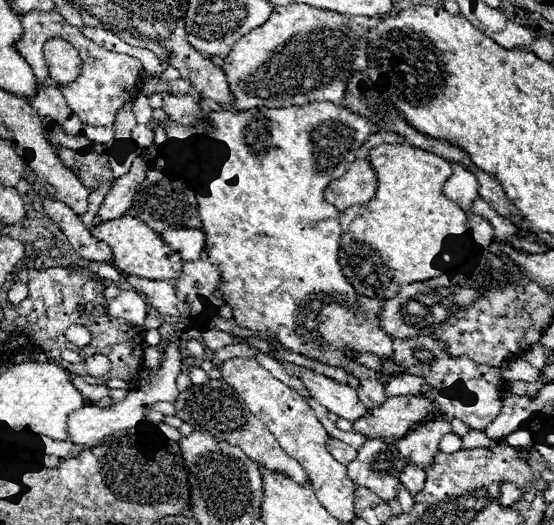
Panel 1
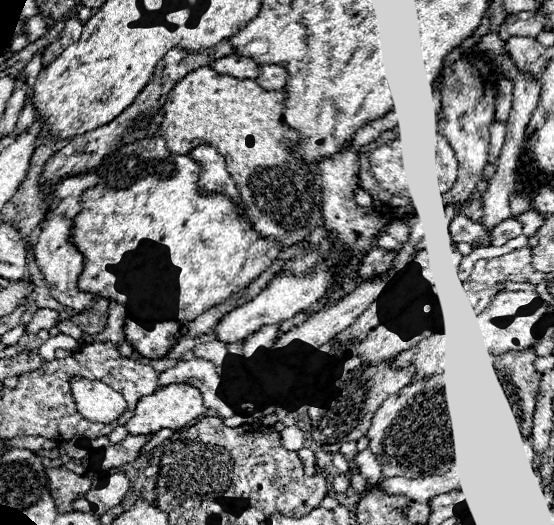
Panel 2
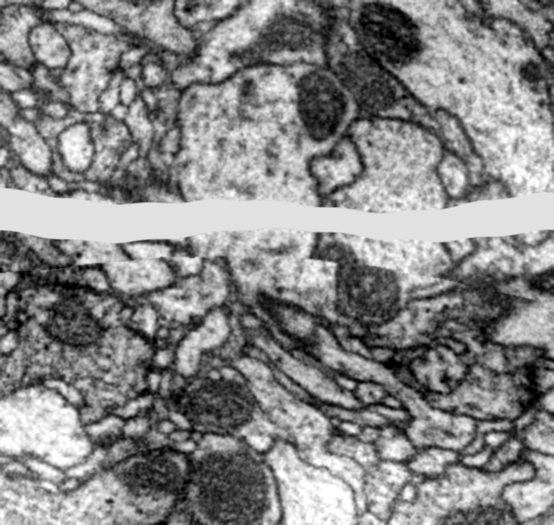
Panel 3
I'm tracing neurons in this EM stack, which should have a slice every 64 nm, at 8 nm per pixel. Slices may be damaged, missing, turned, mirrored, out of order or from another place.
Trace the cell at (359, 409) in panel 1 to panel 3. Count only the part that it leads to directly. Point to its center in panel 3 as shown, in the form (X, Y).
(324, 389)

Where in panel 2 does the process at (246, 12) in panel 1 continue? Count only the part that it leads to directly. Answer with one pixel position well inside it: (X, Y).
(2, 251)

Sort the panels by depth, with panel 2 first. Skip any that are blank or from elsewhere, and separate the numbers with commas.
2, 3, 1

